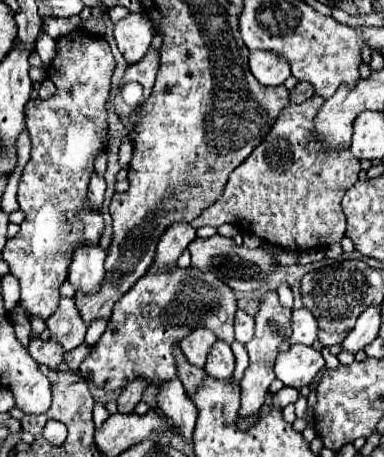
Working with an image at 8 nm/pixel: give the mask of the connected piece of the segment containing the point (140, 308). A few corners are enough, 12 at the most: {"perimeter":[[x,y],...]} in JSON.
{"perimeter":[[152,263],[82,361],[106,391],[174,379],[194,327],[232,343],[236,293]]}

